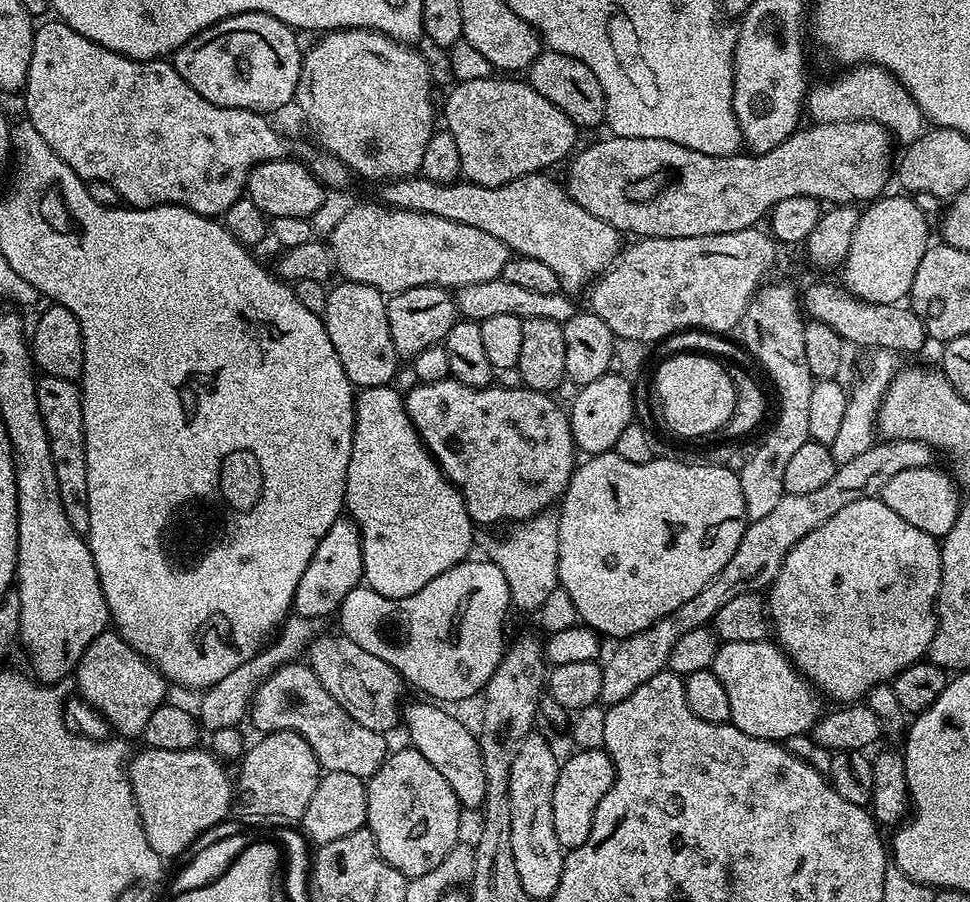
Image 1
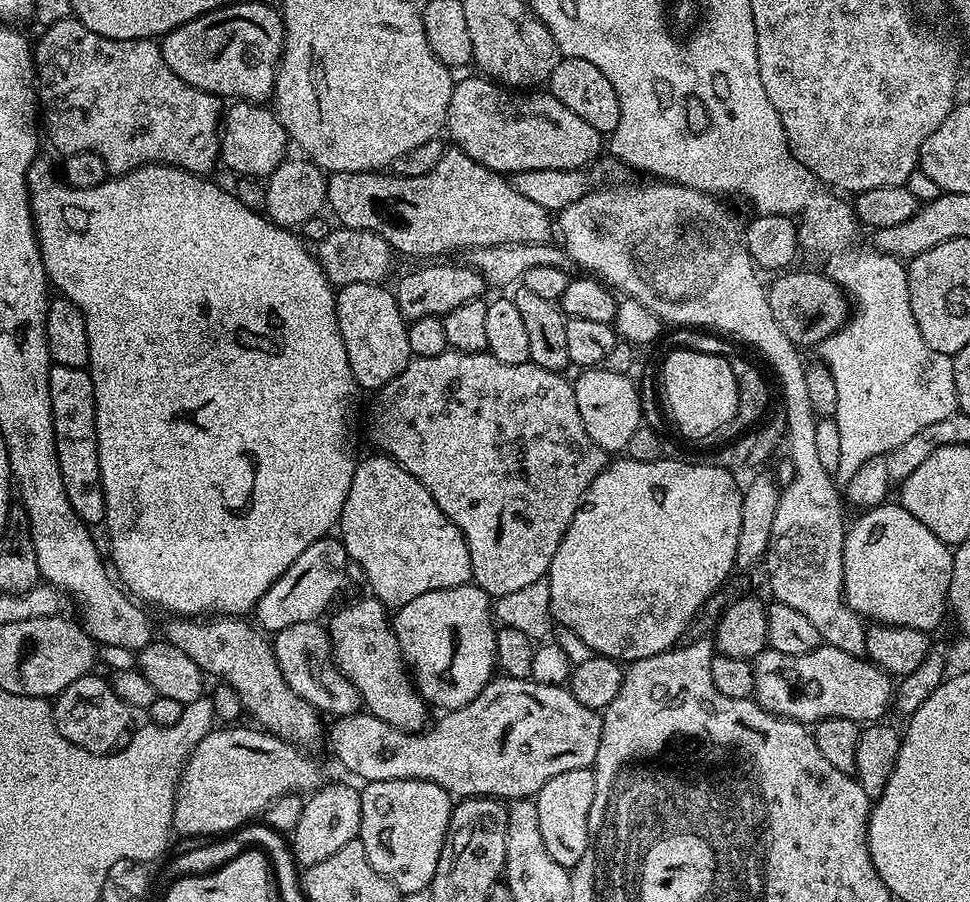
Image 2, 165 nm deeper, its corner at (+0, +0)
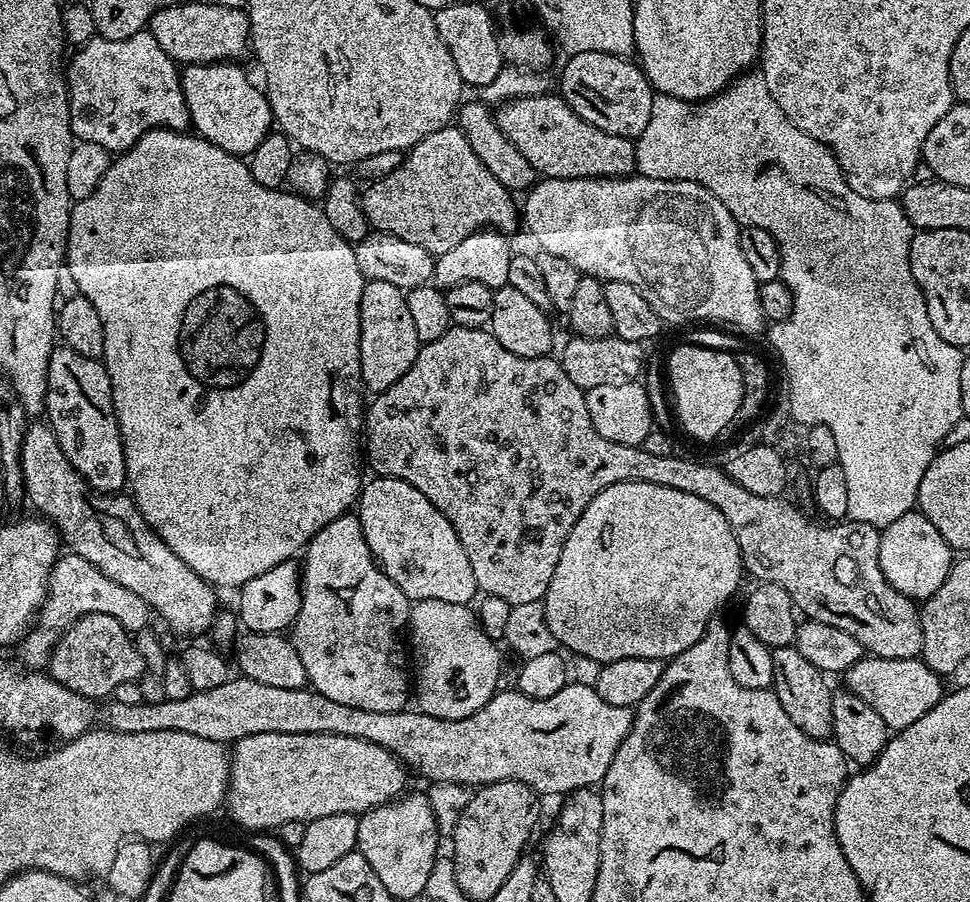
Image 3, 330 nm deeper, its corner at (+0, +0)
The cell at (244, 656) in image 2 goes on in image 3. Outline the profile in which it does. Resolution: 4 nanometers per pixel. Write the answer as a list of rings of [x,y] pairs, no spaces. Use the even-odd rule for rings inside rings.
[[[40,422],[29,423],[22,442],[22,472],[27,503],[32,503],[37,508],[33,509],[60,533],[69,553],[81,555],[102,574],[106,574],[106,578],[138,594],[138,598],[142,598],[155,615],[157,612],[164,619],[165,626],[174,635],[192,636],[195,632],[207,633],[218,611],[217,589],[207,584],[198,574],[194,574],[194,570],[190,570],[190,566],[186,566],[186,562],[182,562],[182,558],[178,558],[166,546],[166,542],[162,542],[162,538],[146,522],[146,518],[142,518],[131,495],[94,491],[82,478],[82,474],[78,474],[78,470],[70,464],[70,458],[66,458],[62,446],[58,446],[58,438],[52,425],[47,422],[36,423]]]

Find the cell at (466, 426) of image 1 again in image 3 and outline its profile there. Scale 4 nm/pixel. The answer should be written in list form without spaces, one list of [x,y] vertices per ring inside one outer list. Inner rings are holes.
[[[449,326],[446,334],[434,342],[421,347],[418,358],[414,358],[414,366],[394,382],[384,392],[375,393],[376,400],[367,405],[366,415],[362,420],[362,436],[366,441],[366,460],[372,463],[373,473],[376,476],[396,476],[399,480],[405,480],[414,490],[426,494],[430,502],[454,526],[454,534],[458,534],[458,542],[462,542],[462,550],[466,550],[466,558],[470,558],[470,570],[474,570],[476,587],[485,596],[496,595],[504,599],[508,604],[521,604],[522,602],[543,601],[546,590],[550,586],[550,578],[554,578],[554,566],[558,566],[558,558],[562,554],[562,546],[574,530],[574,522],[582,518],[582,510],[590,506],[590,502],[606,486],[614,486],[618,482],[650,482],[654,486],[670,486],[674,490],[686,490],[686,494],[694,494],[710,506],[714,506],[730,522],[730,530],[734,530],[734,538],[738,542],[740,551],[740,563],[743,571],[753,576],[753,581],[782,586],[786,594],[790,594],[797,613],[801,617],[818,622],[826,622],[826,626],[838,626],[838,630],[846,630],[864,648],[865,653],[878,658],[917,658],[922,650],[922,626],[920,625],[920,608],[917,601],[904,596],[882,574],[882,566],[878,562],[878,546],[880,545],[881,529],[863,524],[857,520],[847,522],[832,522],[823,528],[812,520],[807,520],[788,498],[779,496],[763,496],[762,494],[750,494],[723,467],[716,464],[707,464],[704,460],[691,460],[688,456],[673,454],[662,458],[655,454],[646,454],[642,446],[622,446],[622,442],[610,442],[610,438],[602,438],[598,430],[594,430],[594,422],[590,422],[590,410],[586,410],[584,401],[585,391],[570,380],[569,375],[563,370],[559,359],[551,355],[539,356],[538,358],[518,358],[518,354],[510,354],[498,342],[498,338],[492,336],[487,327],[483,328],[457,328]]]

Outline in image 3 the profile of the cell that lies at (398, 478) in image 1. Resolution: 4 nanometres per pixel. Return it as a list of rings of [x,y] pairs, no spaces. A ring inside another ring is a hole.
[[[376,476],[360,489],[358,515],[366,546],[370,546],[373,557],[384,573],[396,583],[402,594],[408,596],[409,601],[441,600],[471,605],[477,599],[478,589],[474,570],[470,570],[470,558],[466,558],[466,550],[462,550],[458,534],[454,534],[454,526],[446,522],[446,518],[432,505],[430,498],[426,498],[426,494],[414,490],[414,486],[396,476]]]

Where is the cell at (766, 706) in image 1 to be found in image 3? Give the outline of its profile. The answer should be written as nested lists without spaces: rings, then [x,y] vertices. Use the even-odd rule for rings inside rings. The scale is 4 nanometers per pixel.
[[[865,654],[843,673],[842,680],[848,683],[845,684],[847,691],[878,710],[889,730],[899,730],[918,722],[926,710],[934,710],[946,695],[945,681],[919,658],[878,658]]]

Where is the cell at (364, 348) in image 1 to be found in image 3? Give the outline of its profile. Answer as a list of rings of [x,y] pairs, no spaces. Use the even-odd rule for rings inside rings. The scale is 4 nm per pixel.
[[[370,280],[365,283],[360,303],[360,382],[369,393],[384,392],[418,358],[421,342],[410,318],[410,306],[405,289],[390,282]]]

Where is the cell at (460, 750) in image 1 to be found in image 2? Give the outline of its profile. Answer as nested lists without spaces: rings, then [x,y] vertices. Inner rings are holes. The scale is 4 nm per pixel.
[[[367,599],[356,600],[345,608],[337,607],[331,613],[330,635],[336,665],[346,679],[354,682],[363,707],[373,716],[382,718],[382,722],[390,722],[390,726],[403,732],[423,732],[429,723],[430,708],[404,663],[389,609],[380,600]]]

